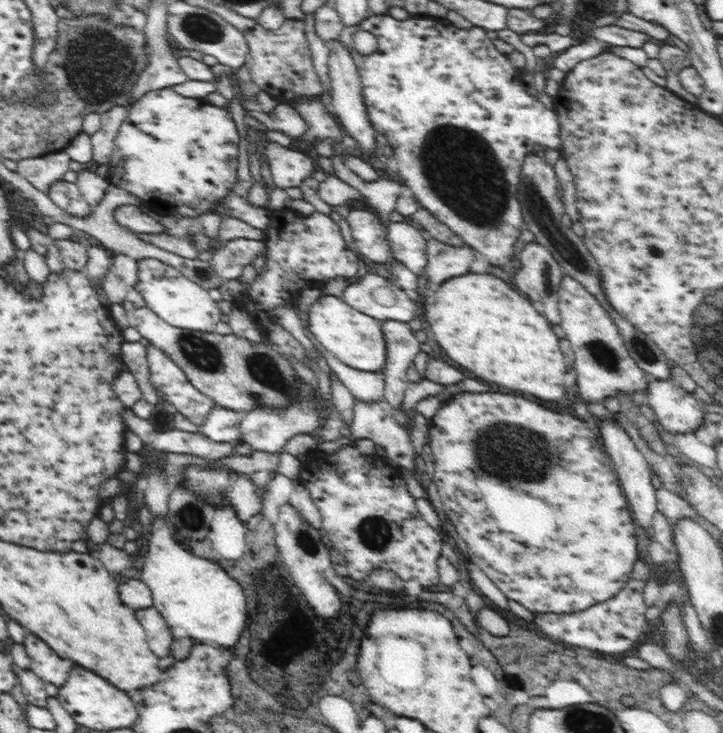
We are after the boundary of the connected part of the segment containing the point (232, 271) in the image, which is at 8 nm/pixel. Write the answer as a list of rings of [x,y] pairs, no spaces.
[[[235,238],[227,241],[212,254],[207,263],[220,278],[237,279],[242,274],[243,266],[250,264],[257,256],[265,256],[265,241],[248,238]]]

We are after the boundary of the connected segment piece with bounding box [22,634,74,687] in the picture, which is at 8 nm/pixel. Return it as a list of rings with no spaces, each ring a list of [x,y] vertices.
[[[28,634],[23,643],[31,660],[30,670],[35,672],[45,683],[61,687],[70,676],[74,664],[58,658],[52,648],[48,648],[38,636]]]

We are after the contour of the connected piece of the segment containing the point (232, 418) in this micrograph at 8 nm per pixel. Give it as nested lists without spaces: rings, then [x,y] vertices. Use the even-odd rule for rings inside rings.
[[[216,407],[201,424],[200,432],[214,442],[236,444],[241,442],[240,420],[242,420],[240,412]]]

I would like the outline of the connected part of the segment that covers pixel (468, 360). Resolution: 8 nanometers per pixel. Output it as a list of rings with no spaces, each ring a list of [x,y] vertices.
[[[464,274],[450,278],[432,296],[424,300],[424,314],[448,358],[452,358],[456,364],[464,366],[478,378],[550,402],[556,402],[566,394],[566,372],[562,372],[558,336],[550,328],[550,322],[542,314],[538,314],[522,294],[512,290],[500,278],[490,274]]]

